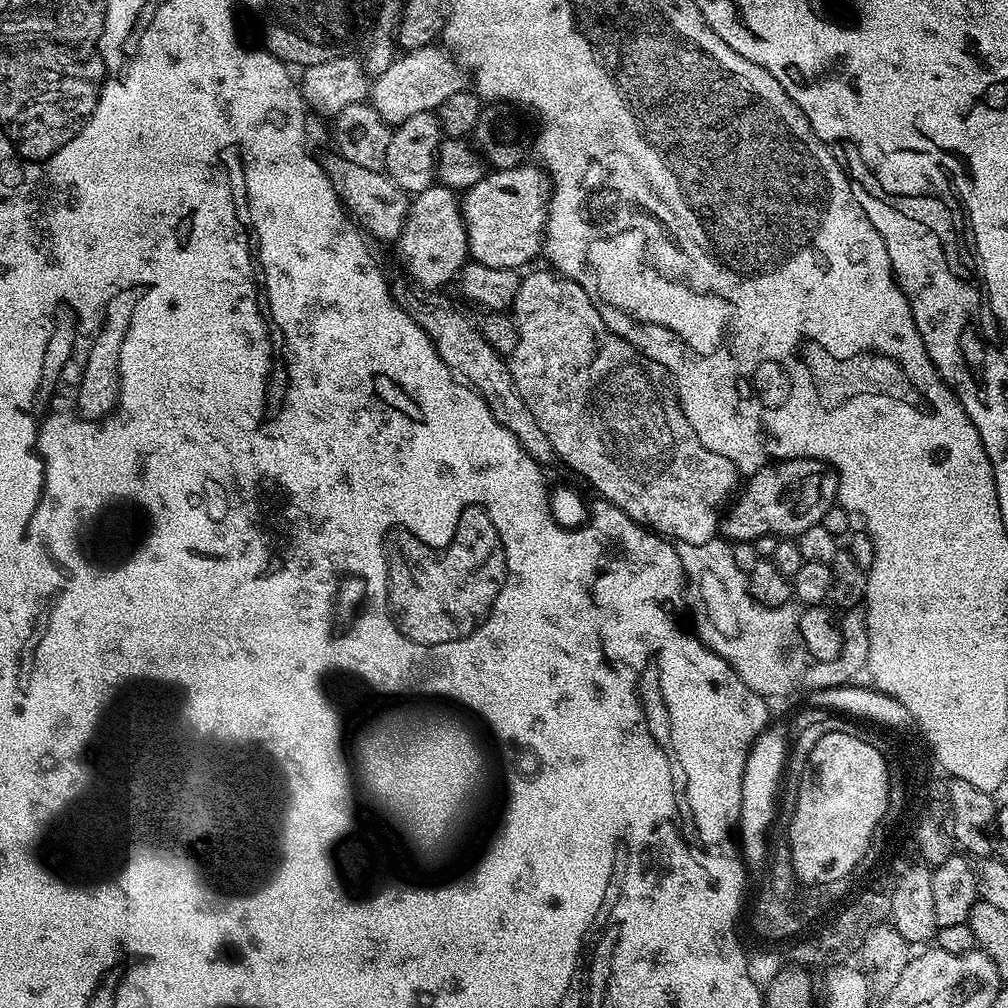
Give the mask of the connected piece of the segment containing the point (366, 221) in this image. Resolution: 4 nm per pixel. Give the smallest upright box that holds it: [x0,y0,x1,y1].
[322,155,409,241]

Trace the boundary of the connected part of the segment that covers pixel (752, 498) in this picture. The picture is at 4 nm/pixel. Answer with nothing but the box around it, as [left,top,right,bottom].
[719,460,838,542]

